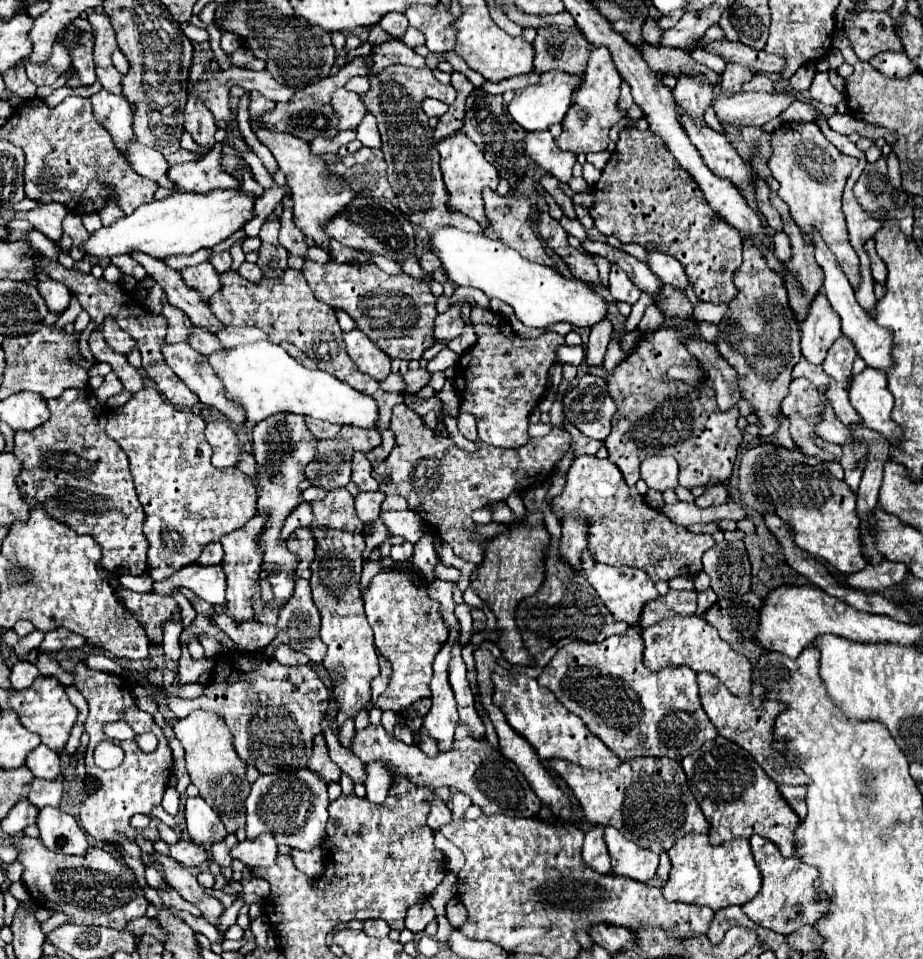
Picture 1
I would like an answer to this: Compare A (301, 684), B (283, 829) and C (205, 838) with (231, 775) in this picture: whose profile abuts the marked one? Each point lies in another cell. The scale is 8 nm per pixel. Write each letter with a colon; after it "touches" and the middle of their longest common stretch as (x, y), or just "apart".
A: touches (225, 725)
B: touches (245, 806)
C: touches (215, 813)

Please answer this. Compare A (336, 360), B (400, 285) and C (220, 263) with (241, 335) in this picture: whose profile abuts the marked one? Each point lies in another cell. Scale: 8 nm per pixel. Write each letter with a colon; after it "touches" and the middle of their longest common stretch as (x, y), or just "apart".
A: touches (250, 326)
B: apart
C: apart

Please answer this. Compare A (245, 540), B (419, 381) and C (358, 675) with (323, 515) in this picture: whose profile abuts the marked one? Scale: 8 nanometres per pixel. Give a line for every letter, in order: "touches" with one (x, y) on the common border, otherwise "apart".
A: apart
B: apart
C: touches (337, 529)

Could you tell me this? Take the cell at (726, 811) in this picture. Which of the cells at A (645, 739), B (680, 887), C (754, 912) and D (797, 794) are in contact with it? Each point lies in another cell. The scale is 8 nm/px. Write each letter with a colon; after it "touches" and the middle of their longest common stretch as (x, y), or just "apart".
A: touches (699, 747)
B: touches (725, 841)
C: touches (773, 843)
D: touches (788, 803)

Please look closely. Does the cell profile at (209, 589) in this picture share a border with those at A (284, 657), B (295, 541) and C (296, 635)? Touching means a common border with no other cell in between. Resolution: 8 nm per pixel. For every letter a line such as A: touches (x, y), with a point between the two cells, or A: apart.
A: apart
B: apart
C: apart

